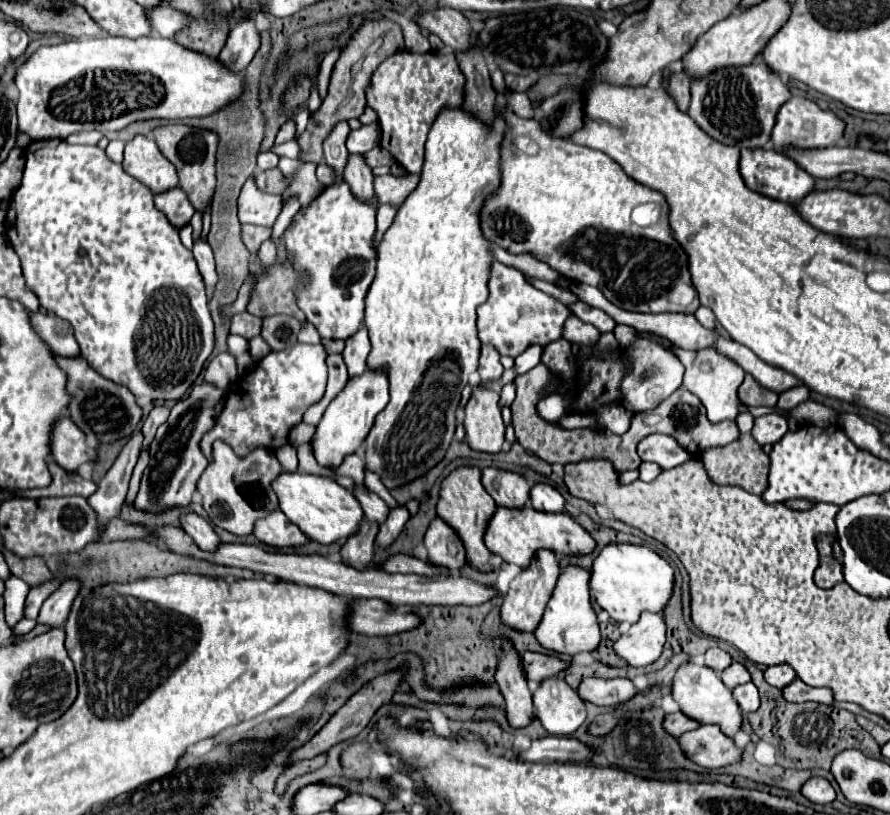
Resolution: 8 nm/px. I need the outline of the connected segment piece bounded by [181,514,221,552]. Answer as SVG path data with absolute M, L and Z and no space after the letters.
M185 514L181 518L181 524L185 528L185 532L193 538L193 542L203 550L203 552L215 552L221 544L221 540L217 538L213 526L209 526L203 518L199 518L197 514Z

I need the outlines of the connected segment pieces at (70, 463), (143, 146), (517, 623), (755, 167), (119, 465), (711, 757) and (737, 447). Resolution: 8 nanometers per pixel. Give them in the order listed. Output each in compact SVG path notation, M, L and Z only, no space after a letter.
M69 418L55 424L51 452L55 462L67 472L77 472L85 462L97 462L97 450L87 446L85 434Z
M135 136L127 142L123 168L127 174L143 182L153 194L163 194L177 186L175 166L147 136Z
M539 550L537 556L533 558L531 566L525 568L509 586L509 592L505 594L501 608L499 608L499 618L501 624L505 624L507 628L513 628L517 632L535 632L535 628L539 626L539 620L543 618L547 600L551 598L551 592L555 590L559 578L559 562L557 556L553 552L547 550Z
M741 148L741 158L739 158L739 174L743 174L743 180L747 188L779 200L779 202L797 202L805 198L813 190L813 178L799 168L791 158L787 158L781 152L775 152L771 148Z
M137 432L131 436L131 440L125 444L121 454L117 456L115 464L109 468L105 478L99 482L99 488L93 496L87 498L89 506L93 508L99 524L99 532L111 522L111 518L119 516L121 506L125 502L127 490L129 490L129 480L133 474L133 468L137 464L139 452L141 452L141 442L143 434Z
M699 726L697 730L685 732L677 740L683 754L707 770L723 768L741 758L741 748L725 736L719 726Z
M741 434L735 442L723 448L711 448L701 454L705 470L715 484L743 486L751 494L763 494L767 490L767 464L771 464L769 456L761 450L761 446L751 438L751 434Z

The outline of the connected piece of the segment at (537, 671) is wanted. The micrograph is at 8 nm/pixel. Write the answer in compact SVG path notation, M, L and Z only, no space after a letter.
M523 652L521 662L523 662L527 680L533 680L533 682L541 682L543 678L559 674L561 670L565 670L569 666L569 664L561 662L557 656L545 656L545 654L537 654L537 652Z

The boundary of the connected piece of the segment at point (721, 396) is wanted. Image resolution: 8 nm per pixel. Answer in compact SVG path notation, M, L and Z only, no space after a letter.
M673 345L672 350L673 354L681 360L681 364L685 366L683 386L689 392L693 392L695 396L699 396L699 400L706 408L708 419L711 422L734 421L739 414L739 404L742 404L737 398L737 388L741 386L741 382L745 378L745 370L741 366L737 366L735 362L727 360L727 356L721 356L719 352L715 352L711 348L701 350L701 352L685 352Z

